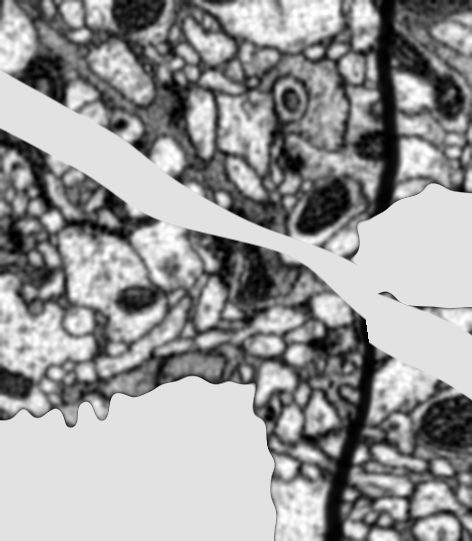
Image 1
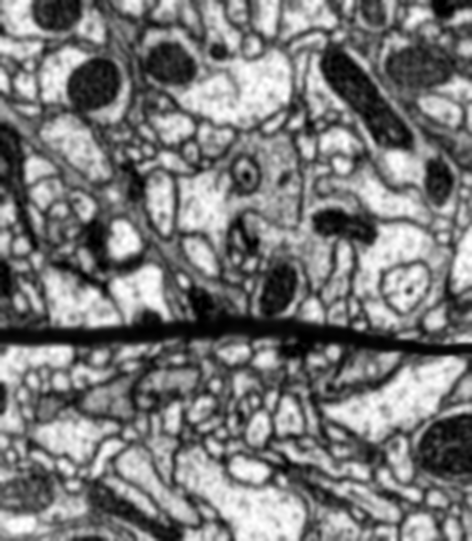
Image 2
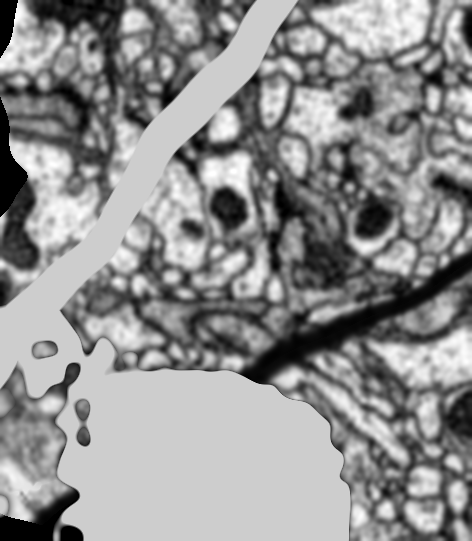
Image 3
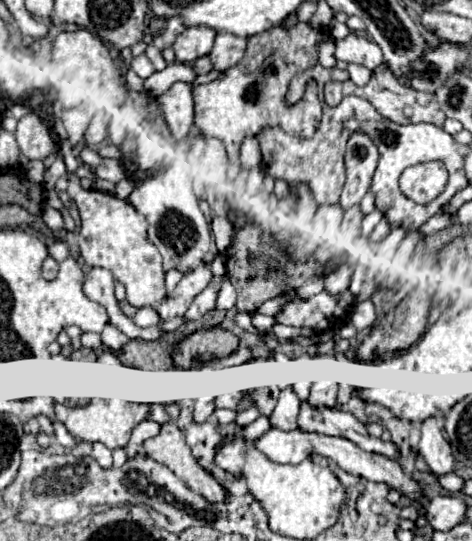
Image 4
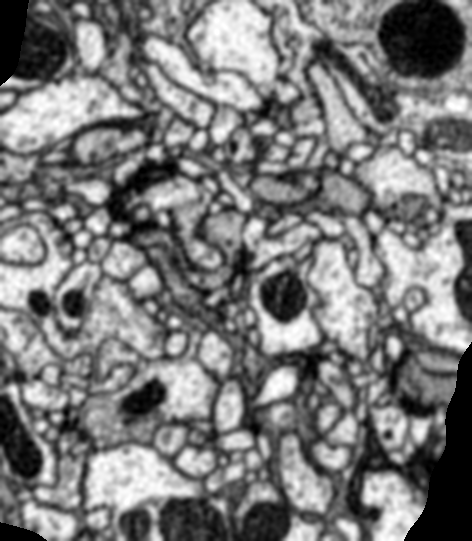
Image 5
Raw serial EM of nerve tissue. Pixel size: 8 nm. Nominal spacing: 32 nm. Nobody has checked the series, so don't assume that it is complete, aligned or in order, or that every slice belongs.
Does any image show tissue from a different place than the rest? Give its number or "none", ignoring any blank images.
none

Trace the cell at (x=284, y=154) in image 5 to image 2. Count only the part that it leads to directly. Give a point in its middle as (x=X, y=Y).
(x=204, y=407)

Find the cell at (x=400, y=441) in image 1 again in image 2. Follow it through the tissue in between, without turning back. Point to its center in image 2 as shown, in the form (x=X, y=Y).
(x=398, y=457)

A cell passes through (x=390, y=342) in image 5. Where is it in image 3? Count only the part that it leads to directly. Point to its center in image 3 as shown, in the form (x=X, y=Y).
(x=89, y=140)

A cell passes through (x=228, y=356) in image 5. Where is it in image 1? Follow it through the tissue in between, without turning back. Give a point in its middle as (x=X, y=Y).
(x=241, y=173)

